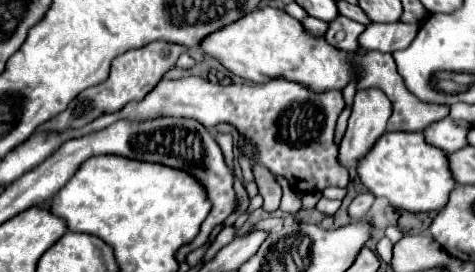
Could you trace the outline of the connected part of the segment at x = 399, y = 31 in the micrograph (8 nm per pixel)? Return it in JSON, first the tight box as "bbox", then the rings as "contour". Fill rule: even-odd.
{"bbox":[359,22,419,52],"contour":[[[393,22],[393,24],[371,24],[359,36],[359,44],[365,50],[379,52],[395,52],[407,48],[419,32],[417,24]]]}

